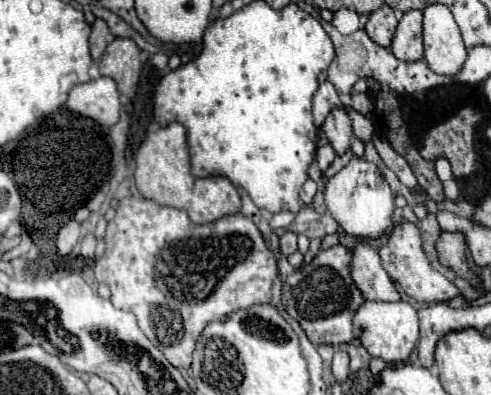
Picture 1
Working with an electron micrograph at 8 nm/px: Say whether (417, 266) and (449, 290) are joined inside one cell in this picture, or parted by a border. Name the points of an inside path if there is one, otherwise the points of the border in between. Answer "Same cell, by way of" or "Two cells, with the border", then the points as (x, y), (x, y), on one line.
Same cell, by way of (433, 278)

